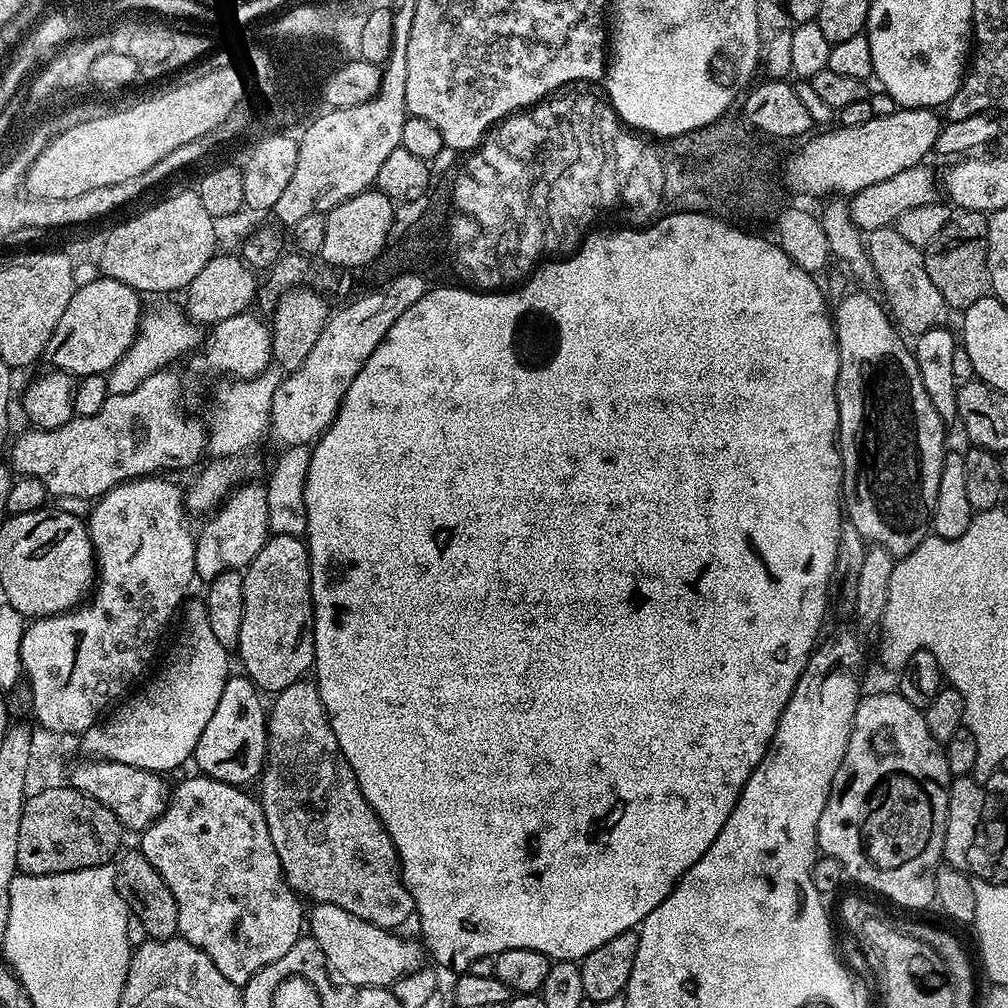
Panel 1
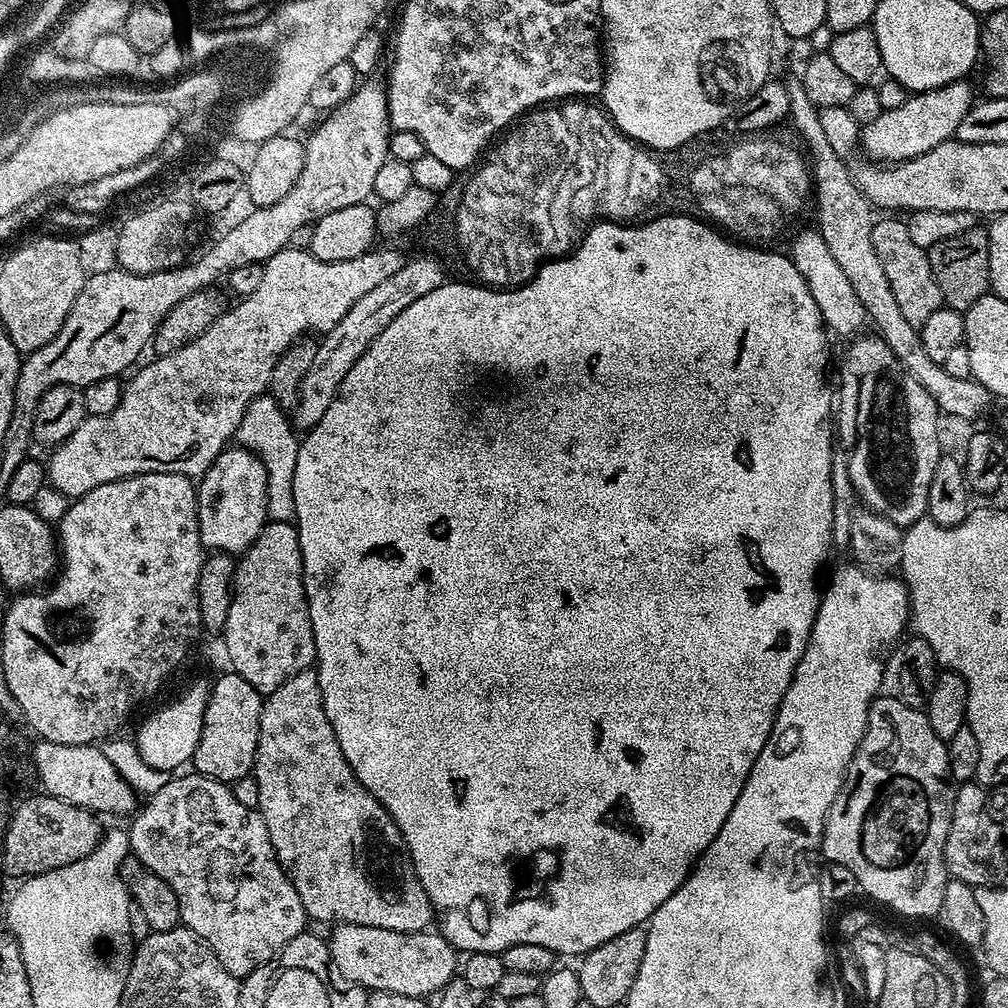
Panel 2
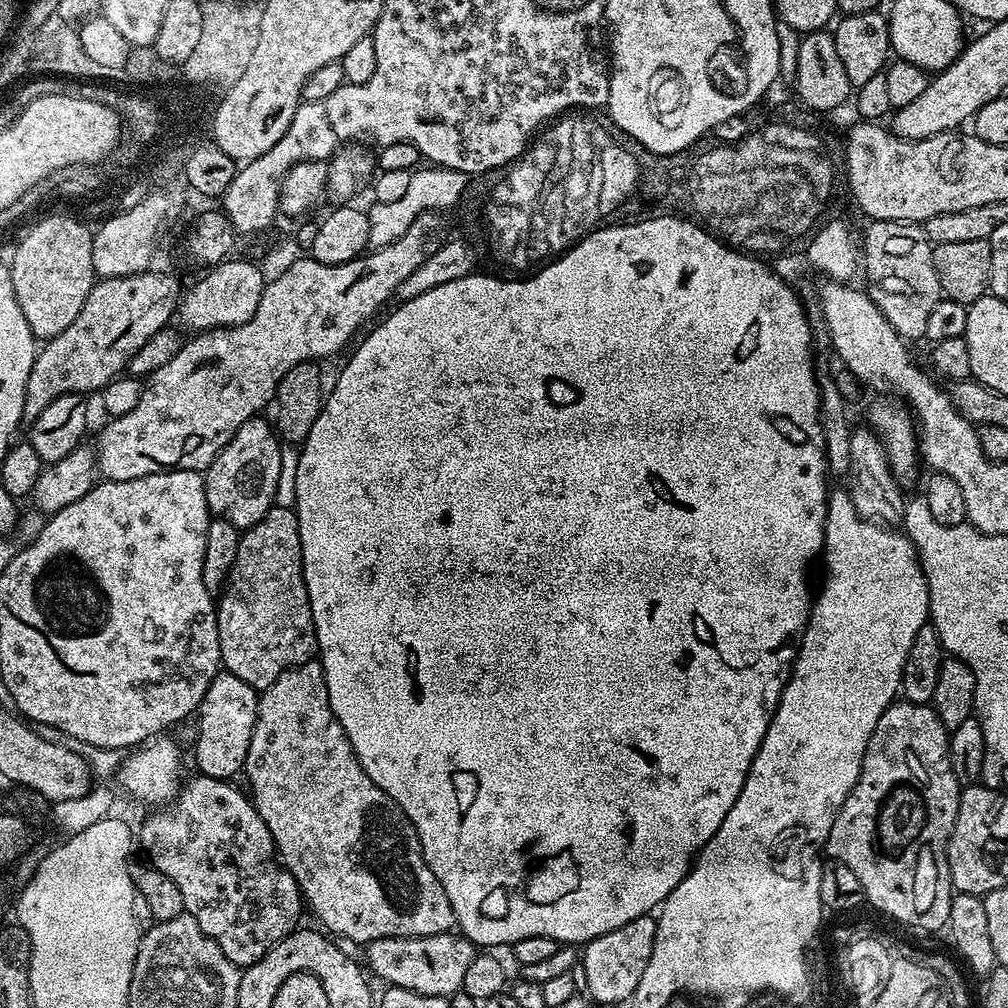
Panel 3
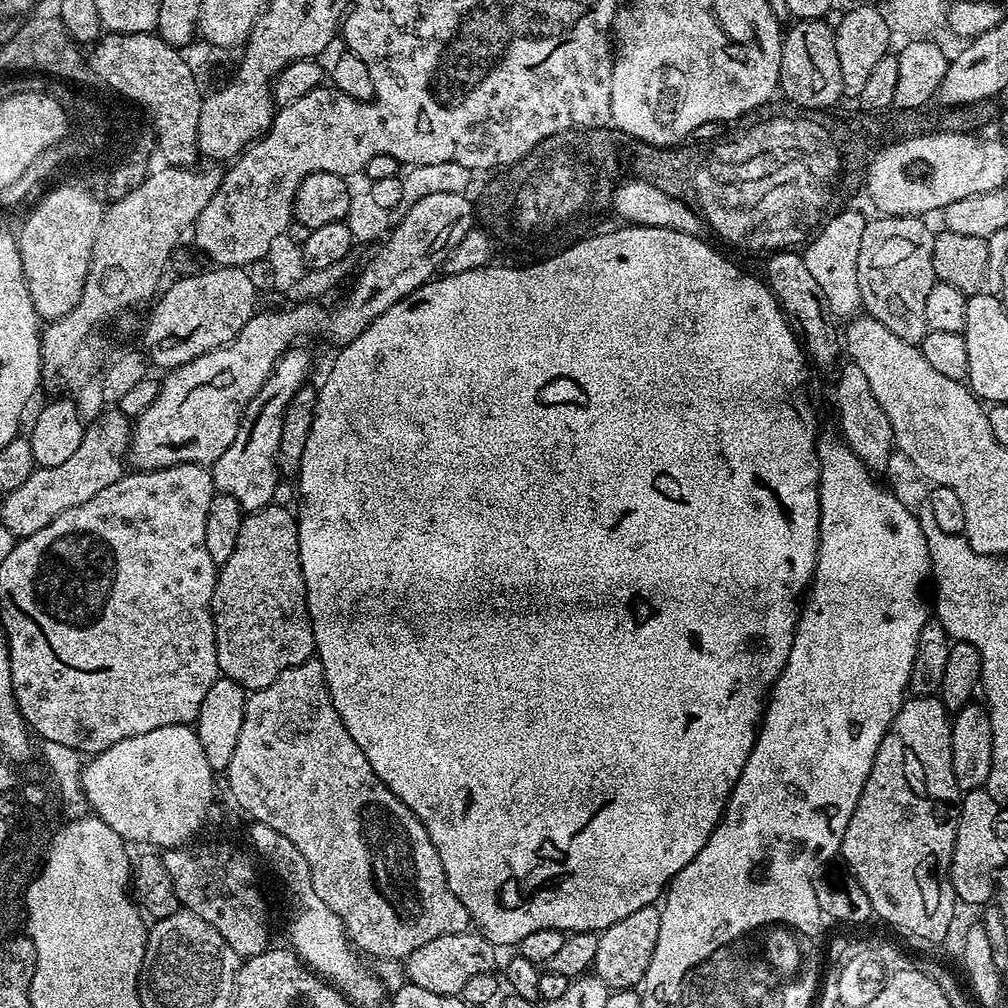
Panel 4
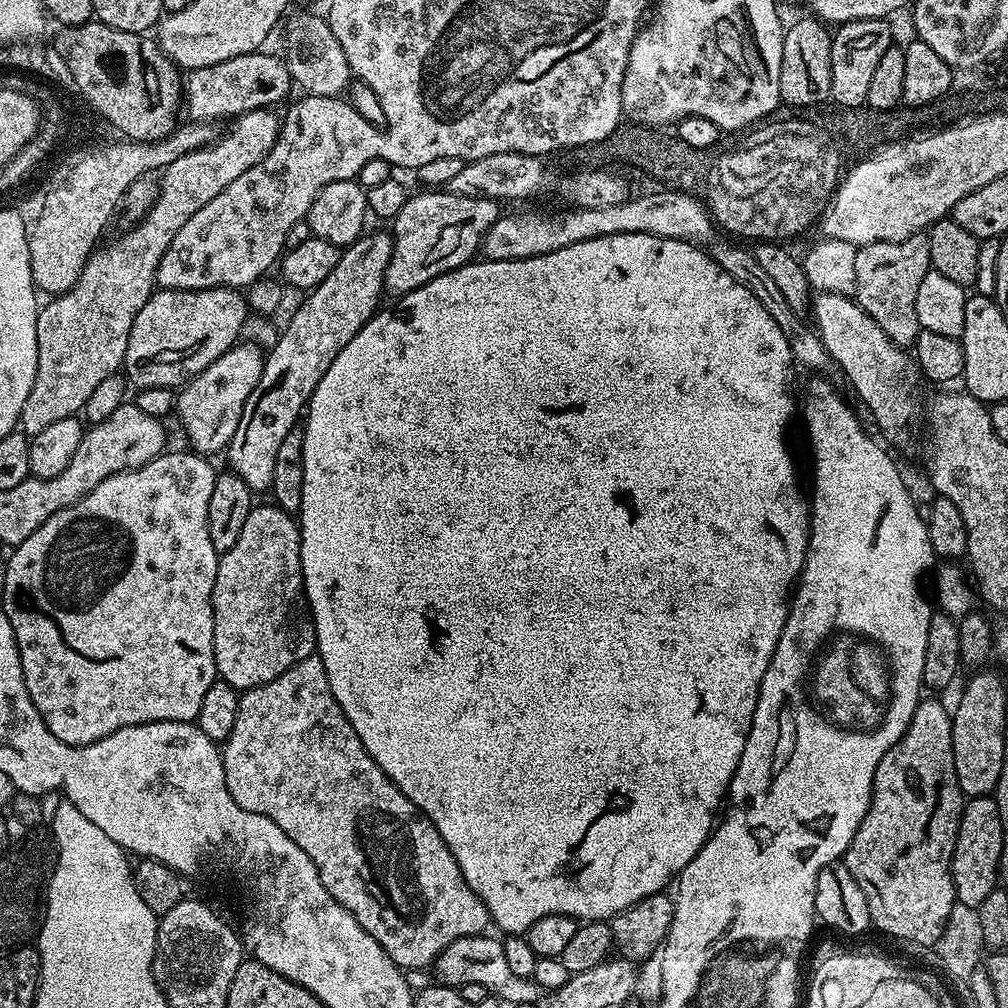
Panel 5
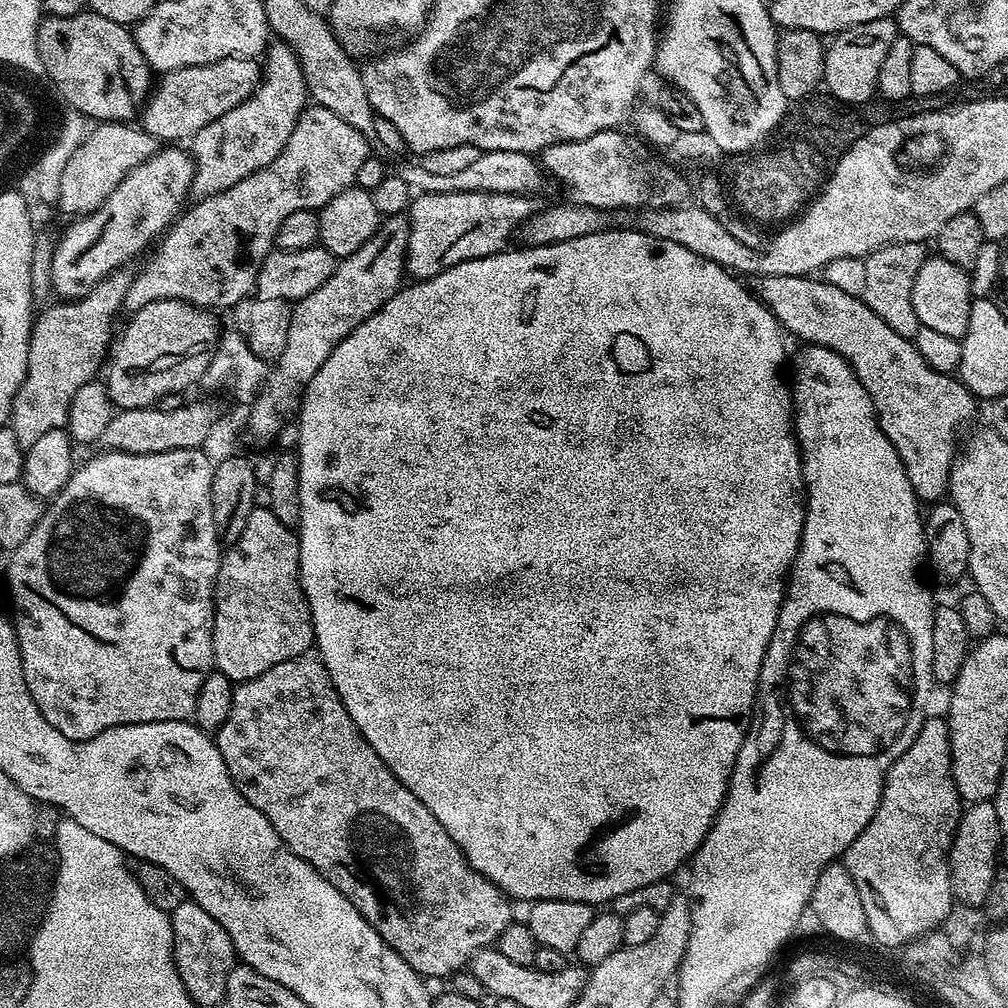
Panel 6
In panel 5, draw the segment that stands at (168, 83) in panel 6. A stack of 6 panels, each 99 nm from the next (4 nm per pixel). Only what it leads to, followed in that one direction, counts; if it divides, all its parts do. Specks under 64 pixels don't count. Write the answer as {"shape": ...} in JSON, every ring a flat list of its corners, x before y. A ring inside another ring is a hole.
{"shape":[[261,50,235,56,214,66,191,69,182,84,182,108,186,116,188,112,189,121,217,122,223,116,235,118,255,108,283,105,293,95,292,88,294,81,287,63,281,57,279,60,271,56,268,50]]}

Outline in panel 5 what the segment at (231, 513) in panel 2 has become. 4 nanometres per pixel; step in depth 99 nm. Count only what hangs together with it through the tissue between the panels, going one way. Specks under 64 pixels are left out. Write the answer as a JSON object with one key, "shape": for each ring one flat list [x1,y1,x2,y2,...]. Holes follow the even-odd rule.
{"shape":[[372,232,360,237,341,251,338,266,321,284,307,293,308,296,296,308,288,320,284,332,279,333,277,344,267,349,264,369,258,386,250,390,246,406,242,406,242,418,234,438,226,449,227,467,253,493,271,489,274,478,274,458,282,441,290,430,297,427,302,410,307,409,308,400,314,394,314,386,330,370,330,362,358,334,361,326,381,307,380,295,385,295,384,275,390,266,392,233],[297,419,297,420,296,420]]}

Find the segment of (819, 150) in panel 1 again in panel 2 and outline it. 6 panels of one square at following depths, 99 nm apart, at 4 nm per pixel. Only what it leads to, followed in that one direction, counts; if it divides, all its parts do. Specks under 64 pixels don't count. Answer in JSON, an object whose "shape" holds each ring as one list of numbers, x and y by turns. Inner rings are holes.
{"shape":[[967,79,955,80,941,88,926,90,909,95,898,110,884,110,874,118,874,122,863,125,859,143,869,161,884,164,901,164,904,160,918,158,926,150,934,150,942,142,953,139,958,130,958,122,966,118,974,103,972,88]]}

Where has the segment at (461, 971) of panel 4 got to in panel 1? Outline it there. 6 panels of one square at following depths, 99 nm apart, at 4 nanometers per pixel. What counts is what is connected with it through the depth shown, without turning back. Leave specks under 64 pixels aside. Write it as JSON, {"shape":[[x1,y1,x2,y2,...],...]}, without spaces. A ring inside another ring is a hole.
{"shape":[[313,903,311,907,306,916,306,928,311,940,318,942,322,954,326,954,329,969,343,983,353,989,392,988,400,977,409,977,421,967,420,952,422,956,422,948,417,941,416,945,412,940,403,940,400,934,393,934,389,929,374,926,370,922,358,918,358,914,350,914,346,910,342,910,342,906]]}

